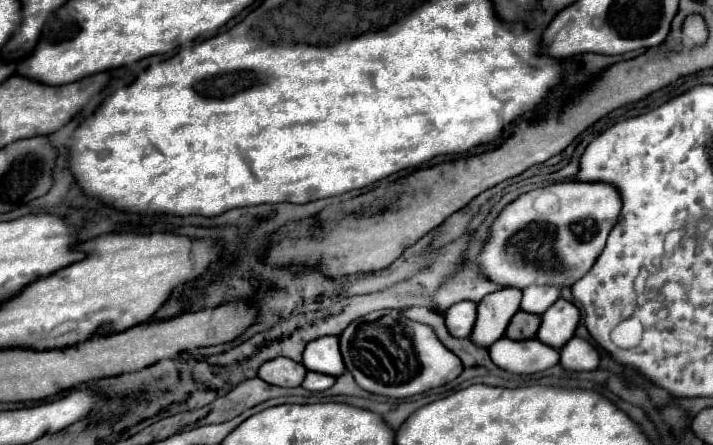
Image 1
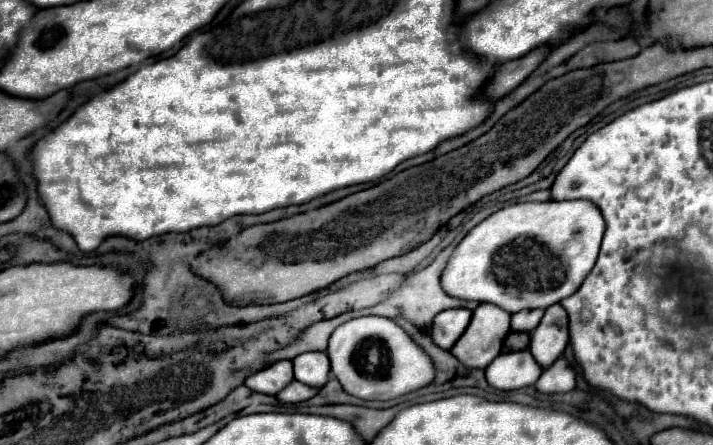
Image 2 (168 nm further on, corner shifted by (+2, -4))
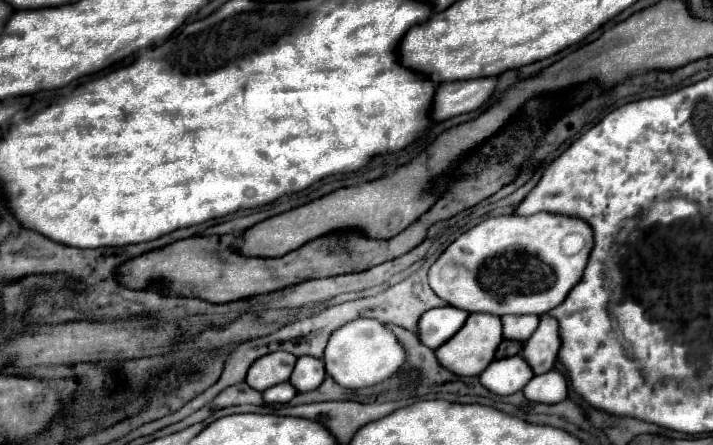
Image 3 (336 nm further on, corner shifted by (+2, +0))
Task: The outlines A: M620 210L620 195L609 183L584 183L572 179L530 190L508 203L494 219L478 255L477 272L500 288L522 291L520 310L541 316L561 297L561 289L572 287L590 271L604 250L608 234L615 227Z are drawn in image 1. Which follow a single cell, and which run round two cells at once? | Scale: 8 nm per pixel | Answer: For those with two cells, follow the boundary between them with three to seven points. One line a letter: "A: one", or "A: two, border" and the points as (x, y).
A: two, border (559, 290), (548, 284), (533, 284), (522, 291)

